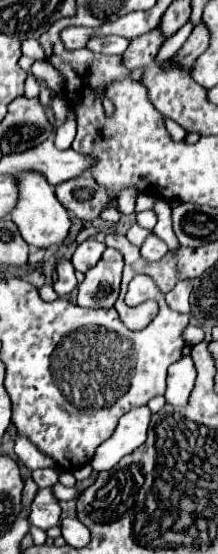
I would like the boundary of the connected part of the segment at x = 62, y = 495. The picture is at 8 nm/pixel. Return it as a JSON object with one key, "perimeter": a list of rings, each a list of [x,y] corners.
{"perimeter":[[[57,483],[57,485],[53,485],[51,487],[53,489],[53,497],[57,497],[59,501],[69,501],[69,499],[75,499],[79,493],[77,493],[77,489],[69,489],[69,487],[63,487],[61,483]]]}

